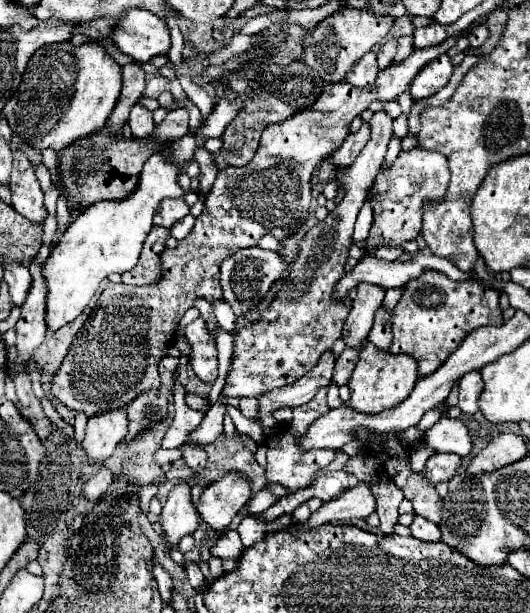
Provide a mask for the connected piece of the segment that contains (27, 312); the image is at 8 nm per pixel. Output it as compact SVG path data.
M32 258L30 262L30 274L32 274L32 290L28 290L28 298L22 304L22 316L16 322L16 348L18 348L18 360L16 370L24 368L24 362L34 354L34 350L42 344L46 326L44 326L44 302L48 294L48 286L44 284L42 274L44 264L38 262L38 258Z

